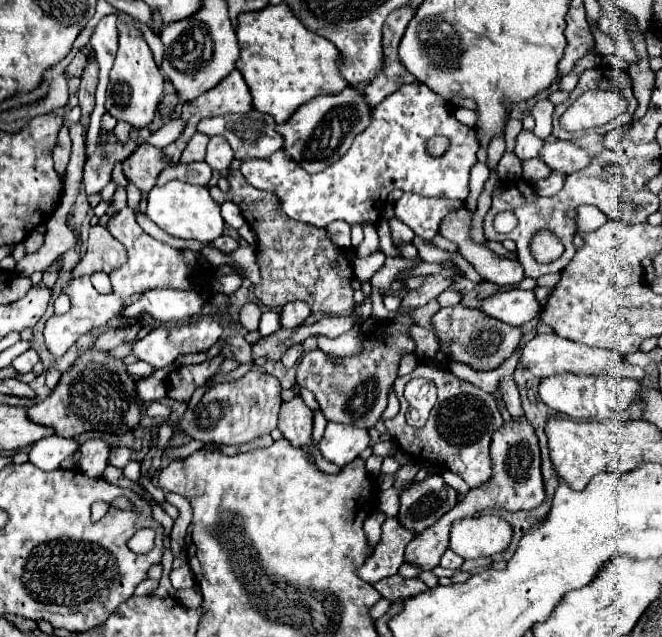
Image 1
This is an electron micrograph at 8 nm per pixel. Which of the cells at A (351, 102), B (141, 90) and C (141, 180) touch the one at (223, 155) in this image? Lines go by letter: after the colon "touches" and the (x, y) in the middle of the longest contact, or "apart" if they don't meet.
A: apart
B: apart
C: apart

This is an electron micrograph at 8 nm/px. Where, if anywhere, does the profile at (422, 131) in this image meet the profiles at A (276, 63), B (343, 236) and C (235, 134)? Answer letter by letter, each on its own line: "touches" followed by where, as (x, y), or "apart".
A: apart
B: touches (338, 220)
C: touches (262, 157)

